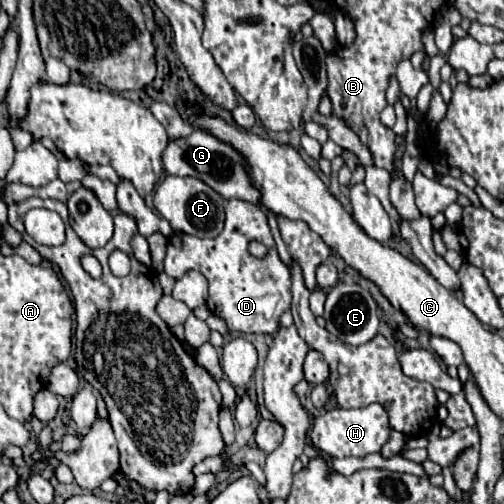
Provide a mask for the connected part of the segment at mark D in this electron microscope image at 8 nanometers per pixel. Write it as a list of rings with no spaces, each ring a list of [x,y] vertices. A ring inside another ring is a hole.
[[[236,199],[228,201],[224,229],[212,239],[200,239],[186,233],[174,233],[168,239],[164,273],[180,279],[190,269],[200,271],[208,279],[208,309],[222,317],[230,331],[274,335],[278,331],[280,315],[290,309],[290,269],[278,257],[266,213],[252,203]],[[254,239],[268,247],[266,257],[258,259],[248,253],[248,243]]]

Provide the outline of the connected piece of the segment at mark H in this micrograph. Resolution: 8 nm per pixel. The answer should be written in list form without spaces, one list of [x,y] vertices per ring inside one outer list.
[[[368,405],[362,409],[332,409],[322,413],[320,417],[314,419],[312,425],[312,445],[322,451],[324,455],[332,457],[364,457],[368,453],[378,453],[382,445],[390,437],[390,425],[388,425],[388,415],[384,413],[382,405]]]

